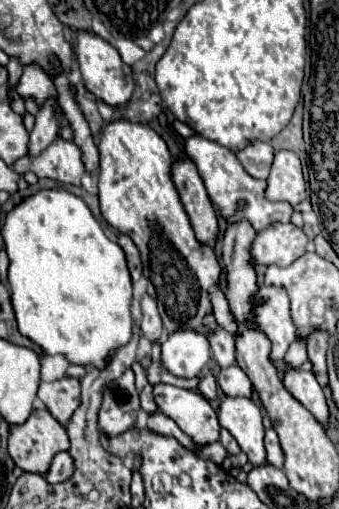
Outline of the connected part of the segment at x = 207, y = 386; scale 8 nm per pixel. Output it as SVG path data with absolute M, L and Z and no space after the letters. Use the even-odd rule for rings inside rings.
M204 373L204 375L202 375L202 381L200 381L198 389L200 389L200 393L202 393L206 399L210 399L210 401L218 397L218 385L216 385L216 379L212 377L212 373Z

